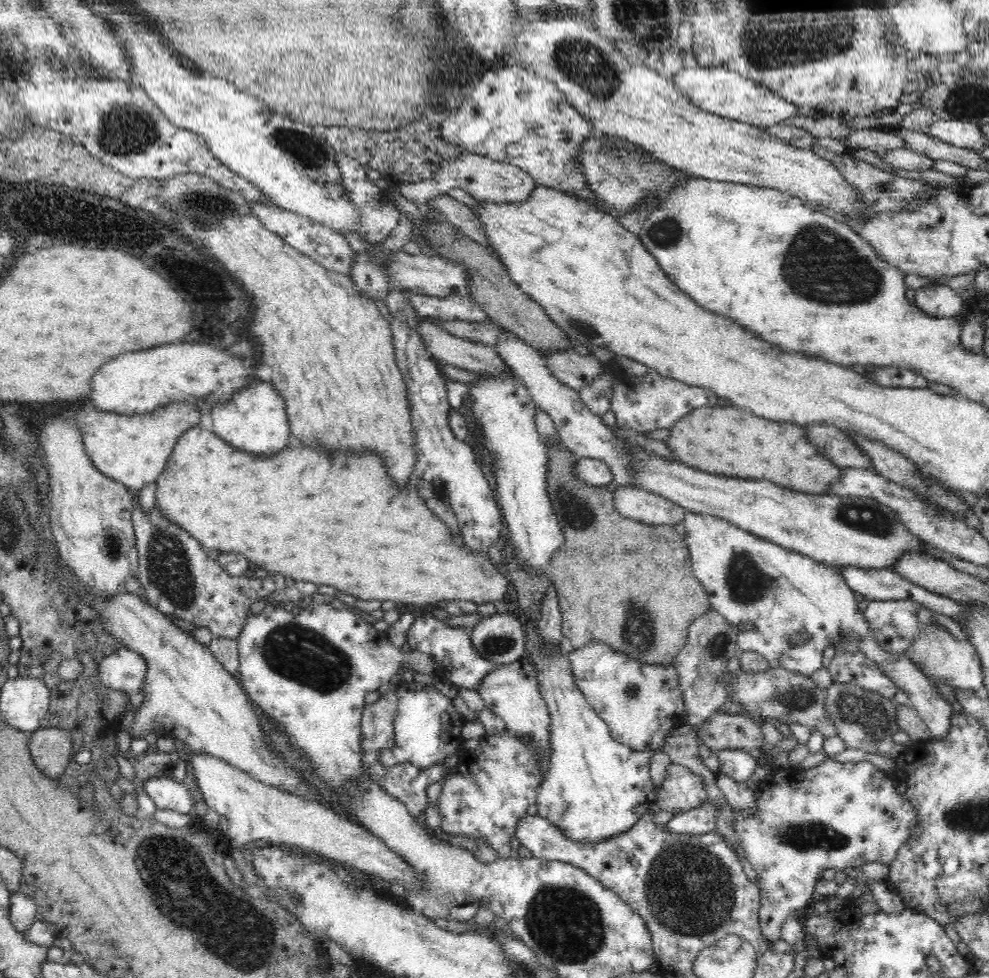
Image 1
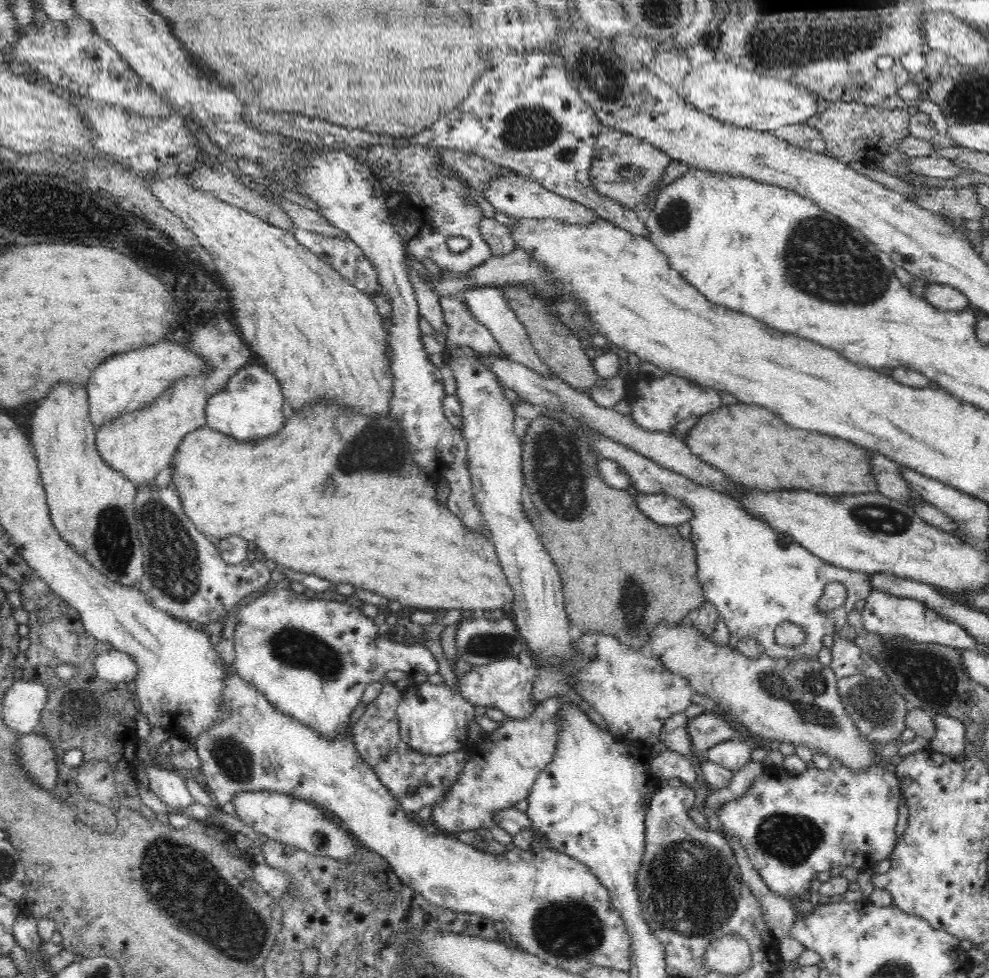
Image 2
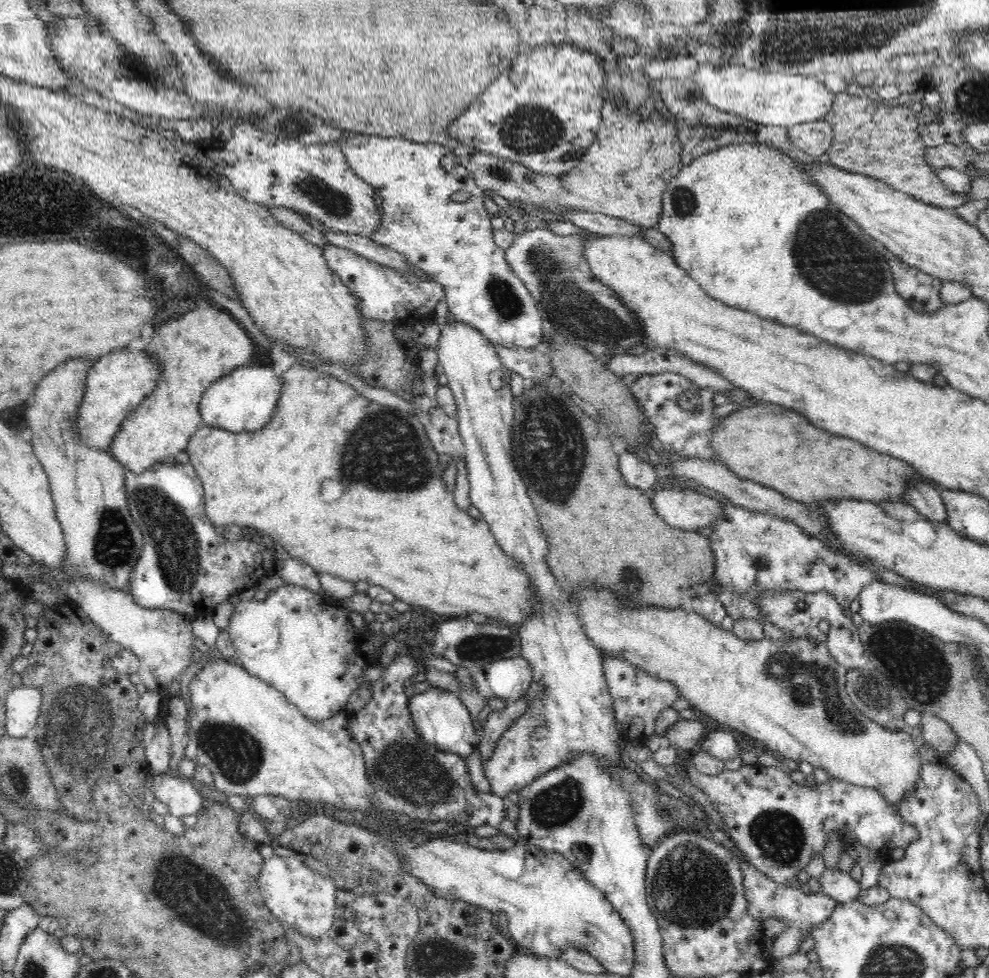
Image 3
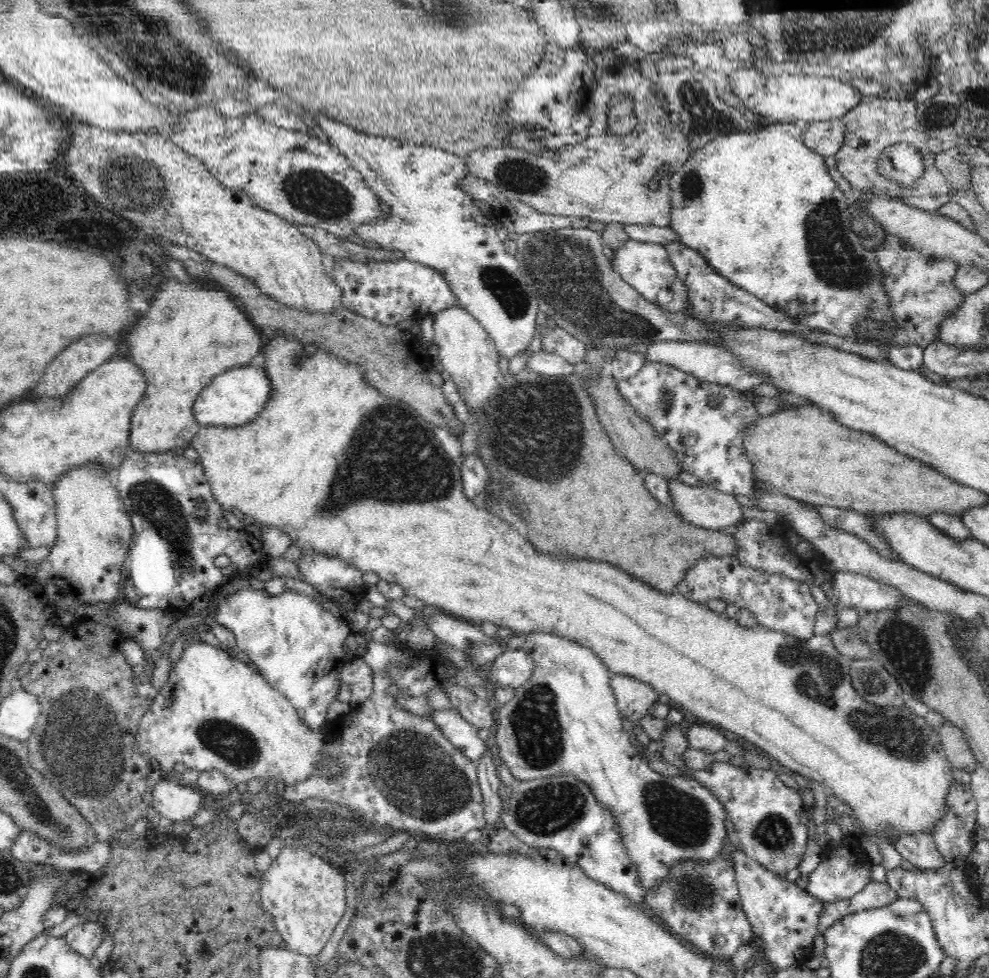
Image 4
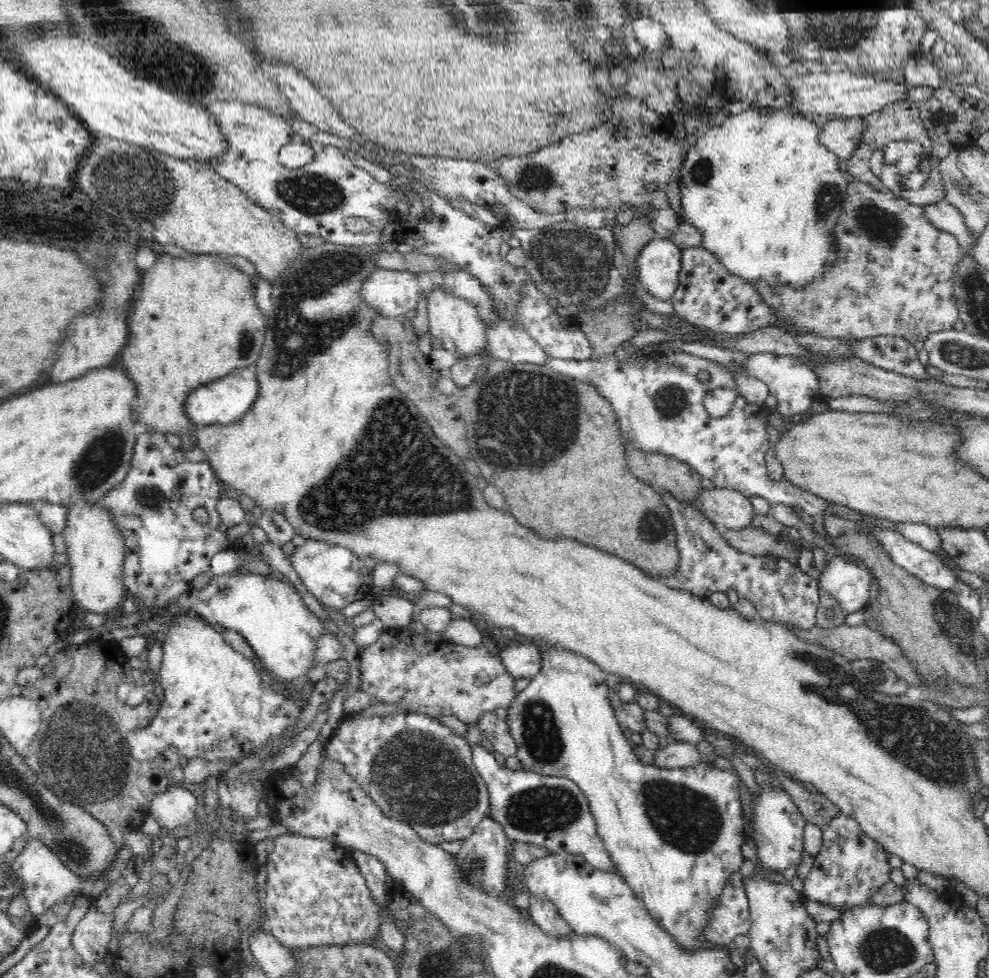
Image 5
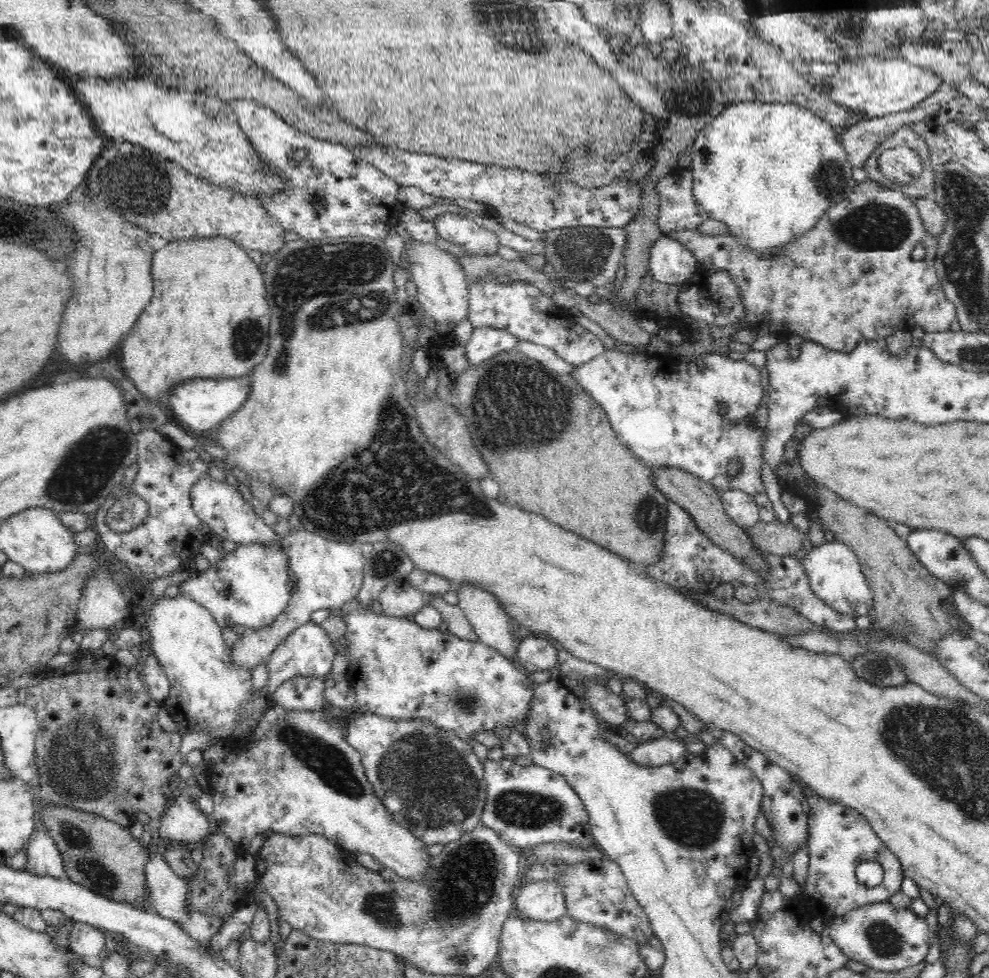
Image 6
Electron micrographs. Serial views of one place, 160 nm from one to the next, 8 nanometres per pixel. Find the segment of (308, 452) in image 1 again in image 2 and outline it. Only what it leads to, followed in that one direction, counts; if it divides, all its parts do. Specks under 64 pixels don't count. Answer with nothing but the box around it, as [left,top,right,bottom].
[171,401,513,611]

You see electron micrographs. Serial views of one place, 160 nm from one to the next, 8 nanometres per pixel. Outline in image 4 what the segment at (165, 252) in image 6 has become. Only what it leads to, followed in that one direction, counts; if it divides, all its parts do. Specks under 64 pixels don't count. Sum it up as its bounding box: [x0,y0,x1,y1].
[128,278,262,452]

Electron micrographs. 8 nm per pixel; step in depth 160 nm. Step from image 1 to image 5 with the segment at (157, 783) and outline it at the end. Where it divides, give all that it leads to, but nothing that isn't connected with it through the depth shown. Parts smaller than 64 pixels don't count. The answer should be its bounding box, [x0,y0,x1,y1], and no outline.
[150,785,196,829]

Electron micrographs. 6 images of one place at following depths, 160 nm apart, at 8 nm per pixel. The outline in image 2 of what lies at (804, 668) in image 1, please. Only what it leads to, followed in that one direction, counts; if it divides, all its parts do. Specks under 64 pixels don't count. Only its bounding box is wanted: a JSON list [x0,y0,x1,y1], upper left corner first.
[460,285,966,757]

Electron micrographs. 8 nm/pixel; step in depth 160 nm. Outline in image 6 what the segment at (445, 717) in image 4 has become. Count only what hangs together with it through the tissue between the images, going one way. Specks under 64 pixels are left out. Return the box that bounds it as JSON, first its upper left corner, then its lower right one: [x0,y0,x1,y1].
[480,758,595,851]

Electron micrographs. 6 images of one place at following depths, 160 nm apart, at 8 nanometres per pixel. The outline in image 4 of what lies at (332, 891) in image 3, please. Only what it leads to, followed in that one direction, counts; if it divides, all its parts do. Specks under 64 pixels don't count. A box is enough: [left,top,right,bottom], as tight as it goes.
[261,844,346,959]

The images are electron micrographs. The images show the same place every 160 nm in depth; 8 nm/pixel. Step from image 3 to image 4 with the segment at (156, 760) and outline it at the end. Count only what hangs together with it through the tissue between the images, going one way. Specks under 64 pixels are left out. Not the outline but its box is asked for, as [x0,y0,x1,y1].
[134,642,342,786]

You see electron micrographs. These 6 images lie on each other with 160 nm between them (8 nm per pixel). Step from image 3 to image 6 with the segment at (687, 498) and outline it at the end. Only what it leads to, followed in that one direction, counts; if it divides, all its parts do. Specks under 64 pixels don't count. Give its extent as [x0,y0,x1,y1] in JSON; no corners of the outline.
[722,490,760,529]

